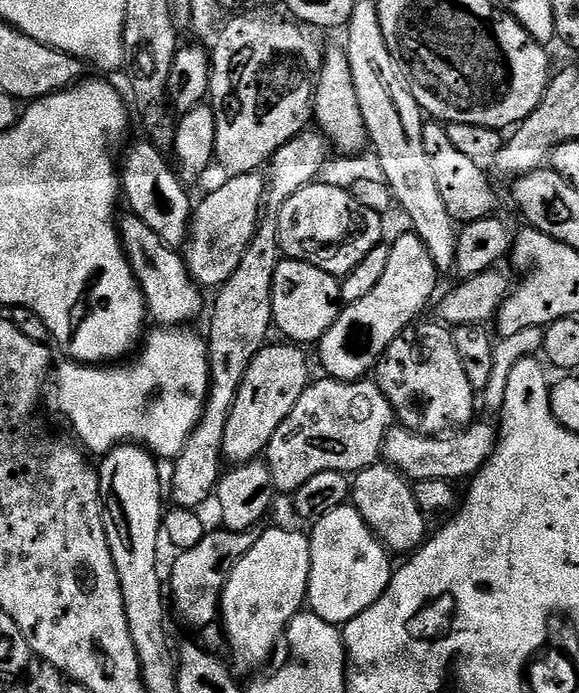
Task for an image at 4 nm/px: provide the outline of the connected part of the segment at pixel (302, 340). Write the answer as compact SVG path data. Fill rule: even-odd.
M281 259L272 279L272 323L285 341L297 346L319 345L320 339L334 326L342 307L340 280L310 262Z

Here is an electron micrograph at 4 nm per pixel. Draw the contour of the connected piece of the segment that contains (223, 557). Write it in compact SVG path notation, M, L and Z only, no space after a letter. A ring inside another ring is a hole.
M205 531L202 542L190 550L180 552L177 560L172 564L172 584L170 580L170 604L180 615L180 620L188 628L201 630L214 623L220 616L220 600L224 596L224 587L238 562L258 542L260 532L220 532ZM176 607L176 608L175 608Z

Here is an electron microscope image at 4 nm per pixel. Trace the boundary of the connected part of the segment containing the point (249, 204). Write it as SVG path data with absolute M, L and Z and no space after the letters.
M251 172L245 176L228 176L225 181L225 184L218 185L201 204L199 201L195 205L187 244L182 252L188 273L204 290L219 289L220 285L232 277L234 270L238 270L238 262L242 262L242 254L246 254L246 246L250 246L256 227L260 224L260 214L264 206L266 180L260 172Z

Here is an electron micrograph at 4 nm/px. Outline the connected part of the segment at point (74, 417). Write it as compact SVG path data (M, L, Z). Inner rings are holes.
M160 326L155 330L147 333L142 347L127 362L115 366L64 362L55 369L47 407L49 404L72 427L71 435L89 453L107 454L121 445L139 445L161 461L172 462L182 454L194 426L198 426L212 381L207 339L191 332L193 329L188 326Z

